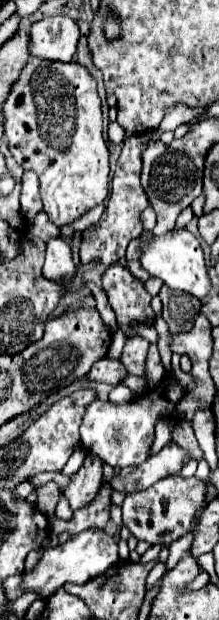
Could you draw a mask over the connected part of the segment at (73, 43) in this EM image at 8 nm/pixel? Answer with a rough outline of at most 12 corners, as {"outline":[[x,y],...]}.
{"outline":[[51,16],[29,30],[29,54],[73,62],[77,24]]}

